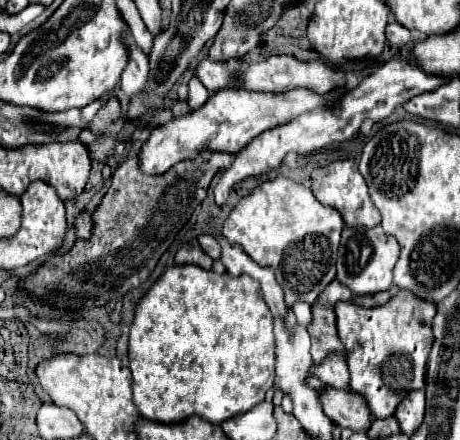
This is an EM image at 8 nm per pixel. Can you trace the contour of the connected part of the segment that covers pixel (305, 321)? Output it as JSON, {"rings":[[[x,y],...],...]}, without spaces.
{"rings":[[[298,301],[298,303],[292,305],[292,311],[294,311],[294,315],[296,315],[296,319],[298,319],[298,323],[300,323],[302,327],[312,325],[312,305]]]}

